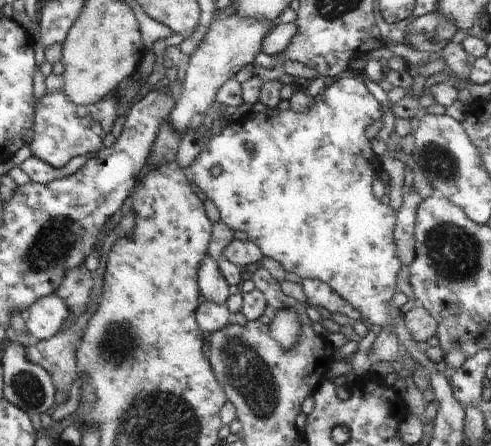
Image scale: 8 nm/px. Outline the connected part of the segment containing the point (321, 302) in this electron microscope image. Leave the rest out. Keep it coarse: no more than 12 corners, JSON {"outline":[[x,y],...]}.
{"outline":[[304,279],[306,304],[340,312],[351,320],[362,314],[326,282]]}

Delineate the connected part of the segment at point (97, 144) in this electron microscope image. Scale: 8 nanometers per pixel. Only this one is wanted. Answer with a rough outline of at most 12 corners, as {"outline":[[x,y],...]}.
{"outline":[[122,80],[93,105],[46,91],[35,103],[32,156],[62,169],[98,152],[132,84]]}

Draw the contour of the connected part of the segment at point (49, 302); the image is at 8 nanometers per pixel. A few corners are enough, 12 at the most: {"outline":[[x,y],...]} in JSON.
{"outline":[[52,293],[24,315],[25,330],[40,342],[52,338],[70,316]]}

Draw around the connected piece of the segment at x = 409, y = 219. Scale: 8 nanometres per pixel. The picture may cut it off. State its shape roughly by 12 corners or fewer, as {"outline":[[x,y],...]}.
{"outline":[[414,187],[395,211],[394,246],[402,264],[415,257],[415,214],[422,198]]}

